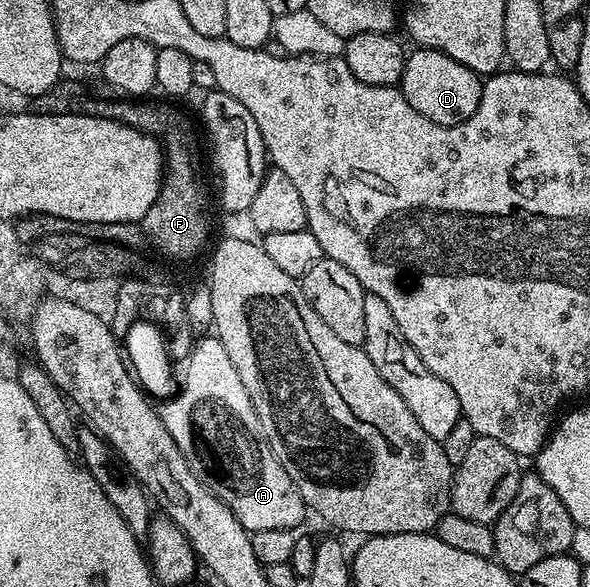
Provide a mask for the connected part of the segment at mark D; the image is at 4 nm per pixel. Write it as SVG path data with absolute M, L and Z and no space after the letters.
M416 48L405 57L404 71L400 77L398 88L406 96L410 108L426 120L434 120L434 124L453 126L462 124L478 112L478 104L482 100L484 83L481 75L476 74L466 64L458 64L458 60L450 60L437 50Z

